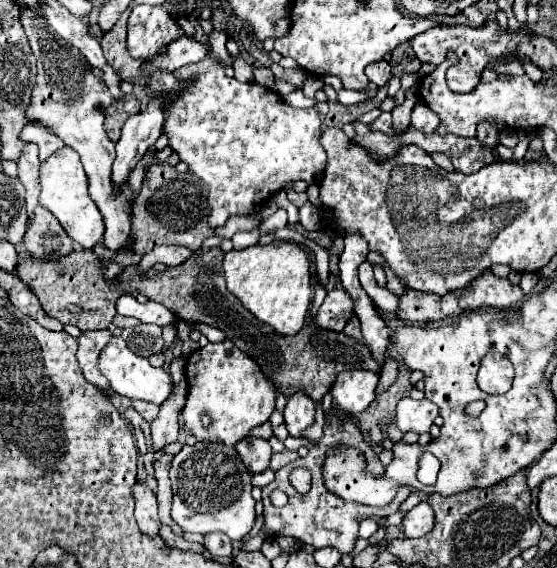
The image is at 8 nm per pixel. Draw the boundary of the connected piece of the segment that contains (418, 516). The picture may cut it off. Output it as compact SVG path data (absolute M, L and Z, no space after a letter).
M422 501L414 509L408 511L408 515L402 523L402 529L404 529L406 537L422 537L428 531L432 531L434 523L436 523L436 517L434 517L432 507L426 501Z

